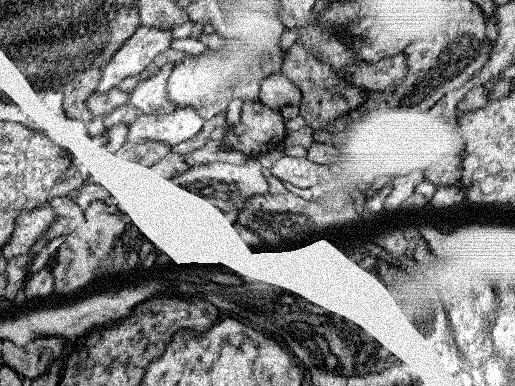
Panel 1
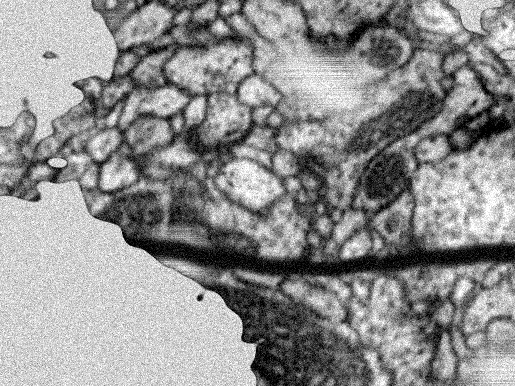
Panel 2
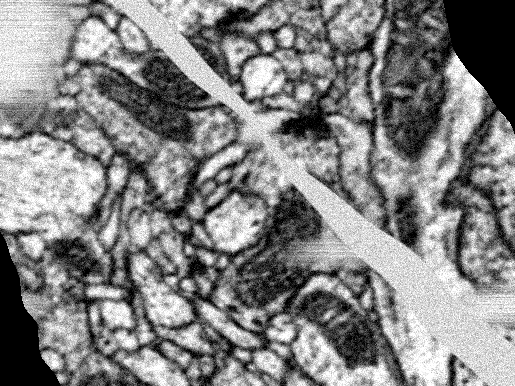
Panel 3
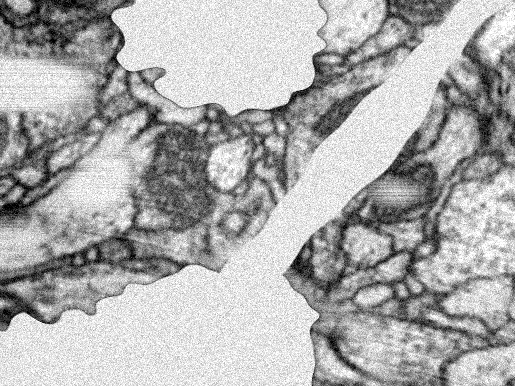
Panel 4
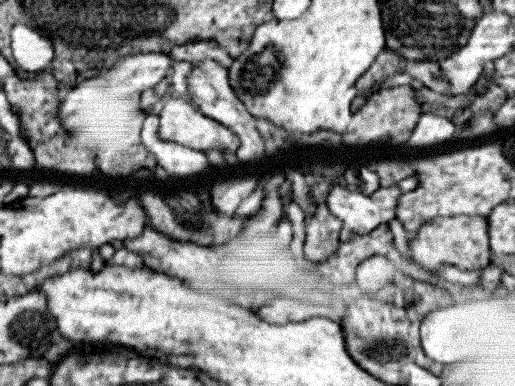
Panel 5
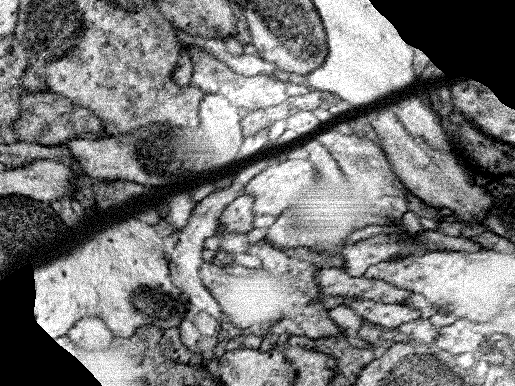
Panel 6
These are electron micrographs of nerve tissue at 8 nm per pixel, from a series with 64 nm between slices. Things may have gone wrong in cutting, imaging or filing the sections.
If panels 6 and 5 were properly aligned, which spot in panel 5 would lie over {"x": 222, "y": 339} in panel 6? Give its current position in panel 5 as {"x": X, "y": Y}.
{"x": 176, "y": 83}

